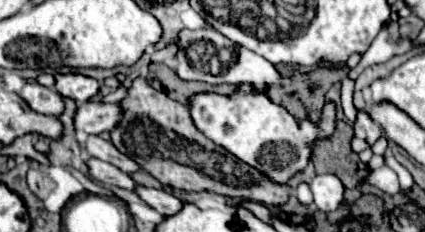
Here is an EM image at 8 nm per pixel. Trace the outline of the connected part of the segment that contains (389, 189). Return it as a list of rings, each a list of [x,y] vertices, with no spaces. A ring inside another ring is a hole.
[[[390,167],[374,169],[374,171],[370,173],[370,183],[390,195],[394,195],[400,191],[398,177],[396,177],[396,173],[394,173]]]

